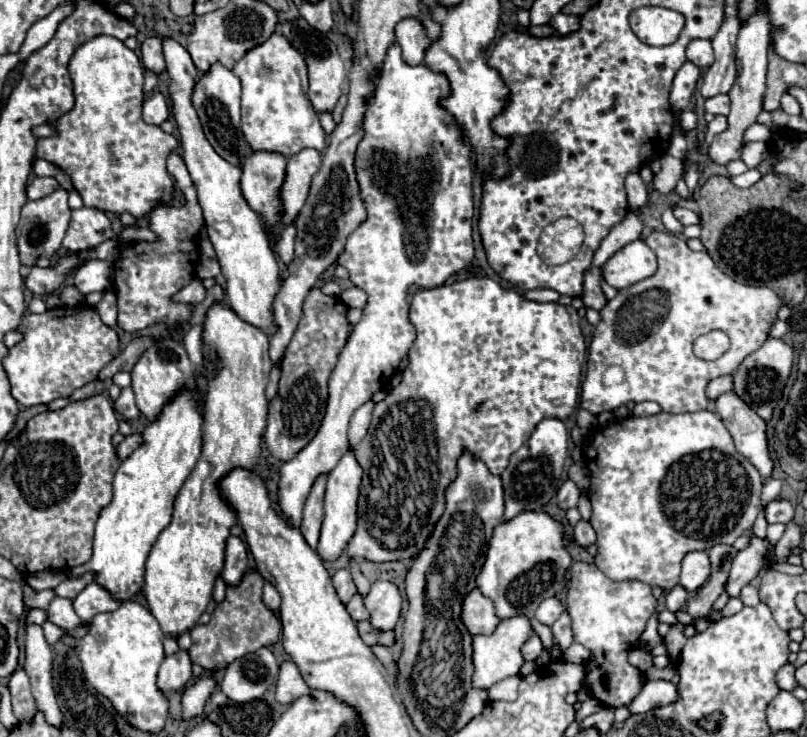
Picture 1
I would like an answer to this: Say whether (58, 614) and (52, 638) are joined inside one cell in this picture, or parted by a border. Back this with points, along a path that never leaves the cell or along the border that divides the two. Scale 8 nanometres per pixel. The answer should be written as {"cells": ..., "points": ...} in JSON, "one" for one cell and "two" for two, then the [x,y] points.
{"cells":"two","points":[[47,621],[52,622],[53,624],[59,626],[59,628],[65,630],[66,635]]}

